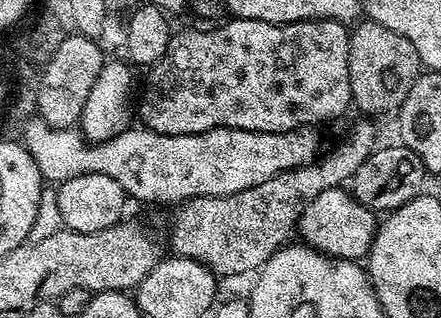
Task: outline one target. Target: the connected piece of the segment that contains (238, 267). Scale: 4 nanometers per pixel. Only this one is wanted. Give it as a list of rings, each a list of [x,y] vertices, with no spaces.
[[[374,122],[355,123],[351,132],[340,141],[339,147],[335,147],[327,156],[313,163],[307,163],[304,167],[298,167],[292,171],[282,171],[269,181],[261,181],[261,185],[253,185],[241,193],[232,195],[207,195],[203,199],[188,199],[178,208],[175,220],[171,223],[171,247],[180,259],[192,259],[201,265],[205,265],[216,276],[243,275],[246,271],[258,272],[269,261],[269,257],[275,254],[280,247],[288,242],[287,239],[296,230],[299,214],[303,211],[305,195],[307,199],[317,197],[330,187],[343,187],[361,169],[362,163],[375,152],[377,140],[375,140]]]

